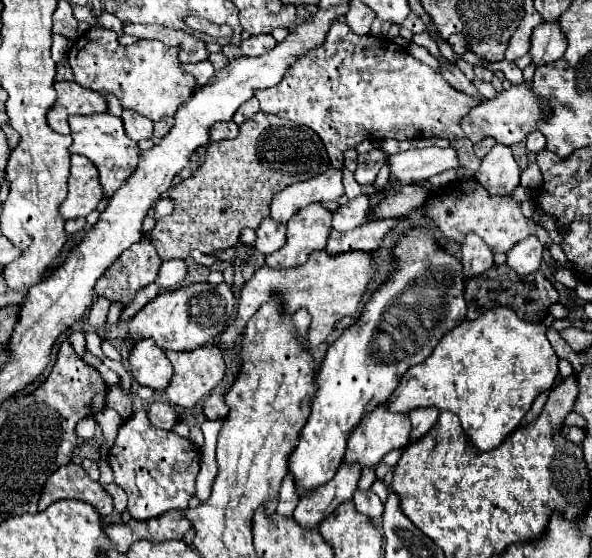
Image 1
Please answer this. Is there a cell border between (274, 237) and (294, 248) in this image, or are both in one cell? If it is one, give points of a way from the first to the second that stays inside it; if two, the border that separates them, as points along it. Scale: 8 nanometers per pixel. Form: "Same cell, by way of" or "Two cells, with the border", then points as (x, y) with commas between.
Two cells, with the border (262, 257), (270, 255), (275, 251), (278, 251), (279, 249), (281, 249), (281, 247), (283, 247), (283, 245), (285, 245), (286, 224)

